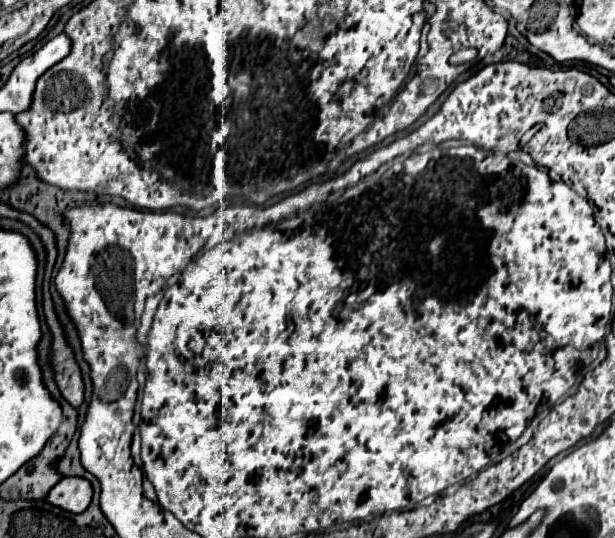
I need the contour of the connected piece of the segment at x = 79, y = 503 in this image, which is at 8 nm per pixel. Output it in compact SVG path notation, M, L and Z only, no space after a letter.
M68 476L62 478L50 492L48 492L48 502L54 506L60 506L68 512L84 512L92 500L92 484L86 478L80 476Z

